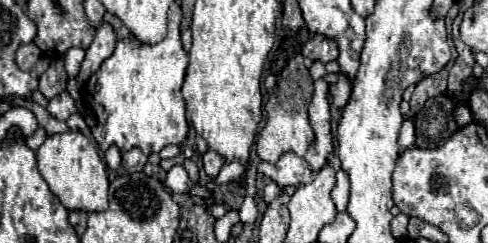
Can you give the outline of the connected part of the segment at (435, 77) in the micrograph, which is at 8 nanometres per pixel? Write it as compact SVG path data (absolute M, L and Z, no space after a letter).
M452 48L452 58L448 64L446 64L440 72L432 74L432 76L426 76L424 80L420 80L420 82L416 84L414 94L412 94L412 98L410 98L410 112L408 112L408 116L406 116L406 118L414 118L414 116L416 116L416 112L424 106L424 102L426 102L430 96L438 96L438 94L444 94L444 92L446 92L448 72L450 72L450 68L454 66L456 58L456 49Z

